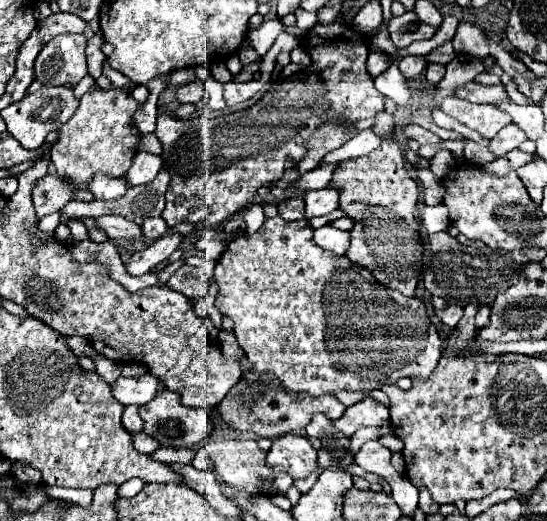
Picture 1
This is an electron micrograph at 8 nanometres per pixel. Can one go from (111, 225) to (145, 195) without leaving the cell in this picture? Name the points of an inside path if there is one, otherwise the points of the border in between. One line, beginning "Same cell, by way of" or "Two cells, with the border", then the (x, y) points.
Two cells, with the border (96, 219), (106, 215), (117, 215), (122, 216), (123, 218), (127, 218), (127, 220), (131, 220), (131, 222), (135, 222), (135, 224), (142, 225)

